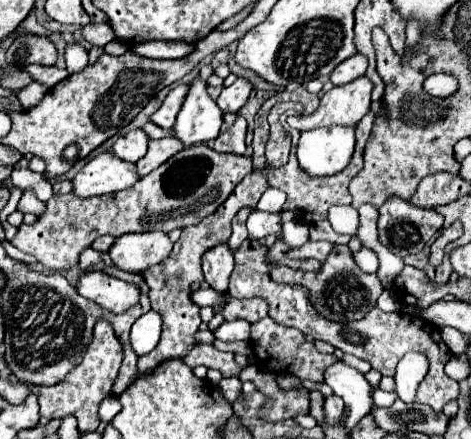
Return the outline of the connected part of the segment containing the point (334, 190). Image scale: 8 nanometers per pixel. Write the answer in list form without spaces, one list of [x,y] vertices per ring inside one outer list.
[[[369,111],[358,123],[356,129],[356,145],[352,155],[352,161],[348,164],[342,173],[338,173],[336,177],[330,177],[330,179],[310,179],[304,171],[300,171],[298,167],[298,161],[296,161],[296,147],[298,145],[299,133],[296,132],[292,138],[292,151],[290,153],[288,163],[282,165],[282,167],[274,167],[270,169],[268,173],[268,185],[270,187],[276,187],[276,189],[282,189],[288,193],[288,199],[284,203],[284,209],[292,211],[300,221],[304,223],[316,223],[316,221],[322,221],[326,219],[328,215],[328,209],[332,205],[350,205],[352,203],[352,197],[348,193],[348,183],[350,179],[362,169],[362,153],[364,153],[366,141],[370,136],[370,131],[373,126],[374,114]]]

